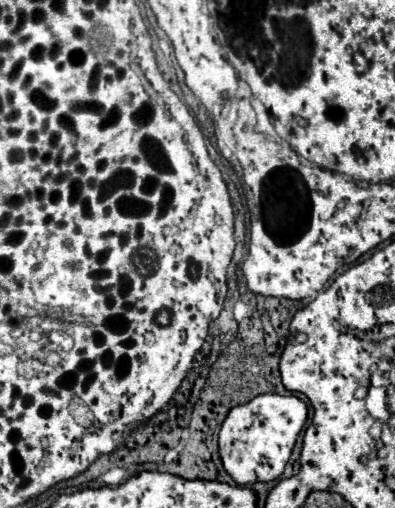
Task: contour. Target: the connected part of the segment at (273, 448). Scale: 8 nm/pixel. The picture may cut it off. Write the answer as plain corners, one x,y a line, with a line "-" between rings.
260,394
254,400
232,408
222,422
218,434
220,458
224,470
240,486
254,482
270,482
280,478
284,466
292,454
296,438
306,424
308,408
296,396
278,396
278,394

